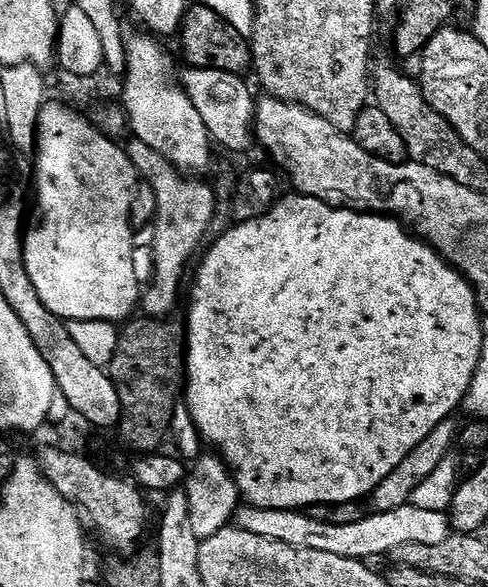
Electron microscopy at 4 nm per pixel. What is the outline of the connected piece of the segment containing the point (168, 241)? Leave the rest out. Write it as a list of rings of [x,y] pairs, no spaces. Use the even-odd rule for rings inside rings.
[[[155,158],[154,167],[142,167],[141,178],[150,182],[150,187],[154,190],[154,207],[158,212],[154,215],[154,287],[145,288],[140,299],[140,307],[147,316],[166,317],[170,310],[178,303],[178,290],[182,287],[182,274],[186,271],[186,266],[190,263],[190,258],[194,255],[194,250],[198,246],[203,246],[202,238],[206,235],[206,230],[210,227],[210,222],[216,219],[216,191],[212,186],[201,183],[201,178],[187,177],[178,170],[173,163],[166,158]]]

